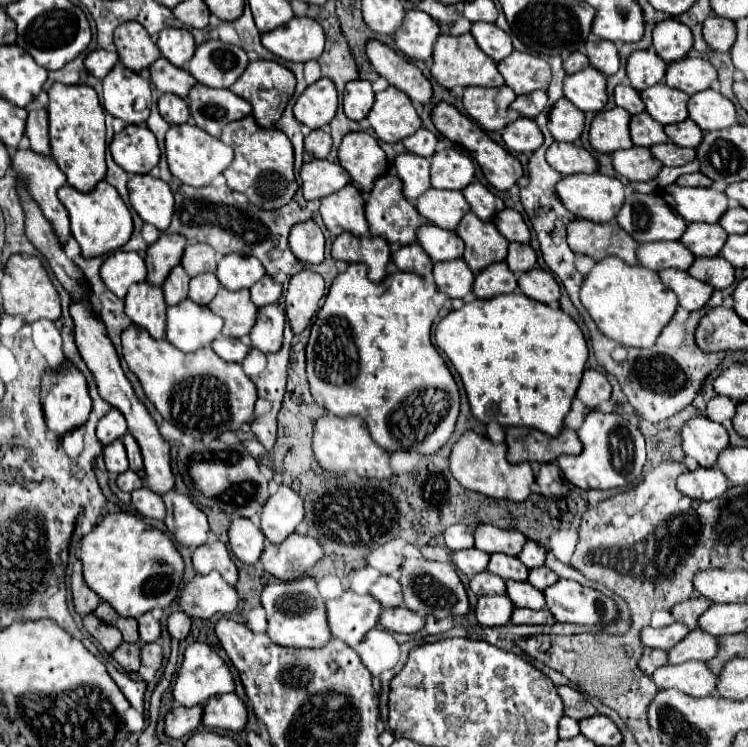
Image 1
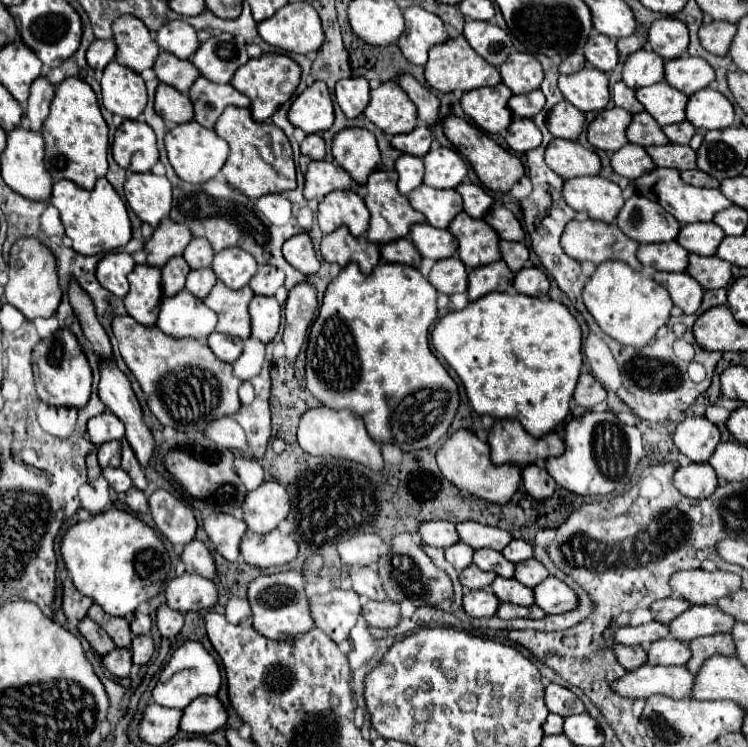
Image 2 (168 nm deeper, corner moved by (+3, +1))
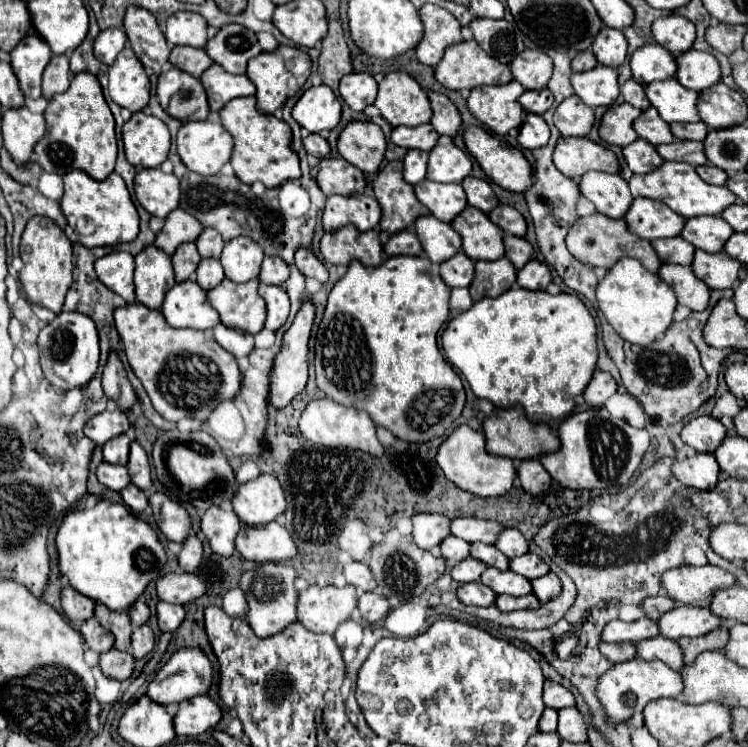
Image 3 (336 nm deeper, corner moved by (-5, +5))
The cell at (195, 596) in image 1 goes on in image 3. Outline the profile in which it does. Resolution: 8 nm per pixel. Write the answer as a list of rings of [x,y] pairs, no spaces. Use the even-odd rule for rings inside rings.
[[[165,573],[155,581],[157,597],[167,603],[189,603],[205,593],[203,581],[193,573]]]

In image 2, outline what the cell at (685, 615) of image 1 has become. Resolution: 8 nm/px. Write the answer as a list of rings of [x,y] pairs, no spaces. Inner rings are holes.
[[[667,597],[667,599],[655,601],[651,605],[651,613],[653,613],[653,619],[655,621],[669,625],[675,617],[679,617],[689,607],[691,607],[691,603],[685,601],[683,597]]]

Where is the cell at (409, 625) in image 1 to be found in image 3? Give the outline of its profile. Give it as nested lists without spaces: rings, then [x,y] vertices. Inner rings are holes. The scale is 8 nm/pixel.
[[[361,593],[359,601],[357,601],[357,609],[361,611],[363,621],[367,623],[377,623],[381,619],[385,619],[385,615],[389,613],[389,601],[385,597],[381,597],[379,593]]]

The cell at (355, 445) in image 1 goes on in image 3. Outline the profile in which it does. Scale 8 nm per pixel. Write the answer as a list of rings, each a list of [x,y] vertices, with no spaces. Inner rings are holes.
[[[333,399],[309,401],[301,419],[299,419],[299,429],[301,429],[303,437],[307,437],[309,441],[323,445],[323,447],[359,449],[359,451],[365,451],[365,453],[377,455],[377,457],[383,453],[383,445],[379,443],[379,439],[375,435],[375,425],[373,425],[371,417],[365,411],[339,405]]]

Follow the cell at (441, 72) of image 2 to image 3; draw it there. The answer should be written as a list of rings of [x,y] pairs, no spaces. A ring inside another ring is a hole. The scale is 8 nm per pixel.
[[[473,39],[451,45],[439,65],[435,79],[447,89],[473,89],[481,85],[505,85],[513,81],[511,69],[489,57]]]

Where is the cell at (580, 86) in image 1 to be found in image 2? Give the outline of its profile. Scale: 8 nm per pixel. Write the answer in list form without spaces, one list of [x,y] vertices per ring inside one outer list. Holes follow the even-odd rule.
[[[585,67],[573,75],[561,75],[559,89],[579,111],[603,111],[609,101],[607,75],[593,67]]]

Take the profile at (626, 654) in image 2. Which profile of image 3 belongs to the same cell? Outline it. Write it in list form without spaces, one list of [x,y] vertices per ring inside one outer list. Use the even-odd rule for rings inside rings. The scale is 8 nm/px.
[[[599,643],[599,651],[611,663],[629,661],[629,659],[633,659],[637,655],[633,643]]]

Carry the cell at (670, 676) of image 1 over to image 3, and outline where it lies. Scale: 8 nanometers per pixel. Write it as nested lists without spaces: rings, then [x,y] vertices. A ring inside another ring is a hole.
[[[623,661],[615,663],[609,671],[605,671],[597,679],[597,699],[603,705],[603,711],[607,713],[607,719],[611,723],[623,723],[631,719],[637,711],[643,711],[643,707],[649,701],[661,699],[661,697],[677,697],[681,693],[681,673],[669,669],[661,661]]]

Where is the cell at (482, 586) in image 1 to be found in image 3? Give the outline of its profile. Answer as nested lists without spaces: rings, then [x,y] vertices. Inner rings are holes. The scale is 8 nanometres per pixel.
[[[467,557],[463,559],[461,563],[453,565],[451,567],[451,577],[457,581],[457,583],[471,583],[471,581],[479,581],[481,573],[487,569],[485,563],[473,559],[473,557]]]

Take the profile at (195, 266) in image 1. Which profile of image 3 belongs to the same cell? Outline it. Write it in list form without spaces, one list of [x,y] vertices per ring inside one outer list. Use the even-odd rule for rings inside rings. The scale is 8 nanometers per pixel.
[[[207,227],[207,229],[203,229],[203,233],[197,237],[195,245],[197,245],[201,257],[213,257],[213,259],[219,259],[219,255],[221,255],[225,243],[223,243],[221,235],[219,235],[215,229]],[[205,251],[219,251],[219,253],[205,253]]]

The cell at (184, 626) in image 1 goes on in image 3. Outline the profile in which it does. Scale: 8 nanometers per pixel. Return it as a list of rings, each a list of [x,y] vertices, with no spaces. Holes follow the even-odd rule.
[[[165,601],[157,603],[157,621],[161,631],[175,631],[183,623],[183,619],[185,619],[183,605],[173,605]]]

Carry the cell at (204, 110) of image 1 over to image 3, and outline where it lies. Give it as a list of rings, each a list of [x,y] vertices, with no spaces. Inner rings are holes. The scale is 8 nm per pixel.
[[[213,63],[201,75],[201,83],[205,85],[211,111],[219,111],[221,107],[225,107],[225,103],[229,103],[235,97],[255,95],[255,85],[253,85],[253,81],[247,75],[227,73],[217,63]]]

